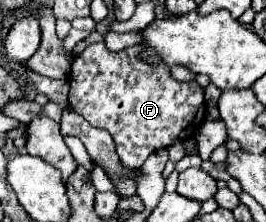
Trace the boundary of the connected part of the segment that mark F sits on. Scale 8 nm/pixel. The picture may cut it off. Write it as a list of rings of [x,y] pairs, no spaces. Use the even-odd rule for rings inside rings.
[[[102,42],[100,44],[90,44],[82,54],[78,54],[72,62],[72,72],[70,72],[70,92],[68,92],[68,102],[70,108],[80,114],[84,120],[90,122],[94,128],[102,128],[110,132],[114,144],[116,144],[116,154],[120,158],[120,164],[128,170],[140,168],[142,162],[156,150],[166,148],[176,142],[184,142],[184,138],[192,138],[200,124],[206,120],[206,106],[204,106],[204,88],[196,82],[178,82],[172,78],[170,70],[162,66],[152,66],[144,62],[138,54],[142,48],[132,46],[124,48],[120,52],[108,50]]]

